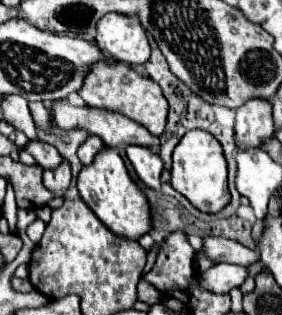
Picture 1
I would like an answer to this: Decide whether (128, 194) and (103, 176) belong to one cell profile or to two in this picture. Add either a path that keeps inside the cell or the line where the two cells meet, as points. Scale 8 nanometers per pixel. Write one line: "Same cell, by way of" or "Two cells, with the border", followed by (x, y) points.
Same cell, by way of (108, 194), (103, 185)

